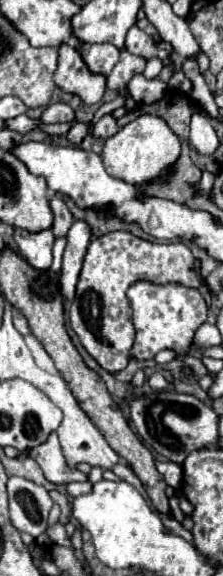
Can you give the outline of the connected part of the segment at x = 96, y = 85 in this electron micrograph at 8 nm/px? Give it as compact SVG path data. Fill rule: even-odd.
M69 44L59 48L59 68L55 72L55 84L69 94L77 94L85 104L97 104L105 92L105 76L87 68L81 54Z

